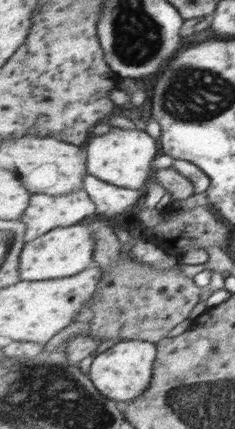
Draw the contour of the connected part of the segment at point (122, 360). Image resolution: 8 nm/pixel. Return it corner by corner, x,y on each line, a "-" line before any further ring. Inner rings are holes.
127,339
99,353
91,362
89,375
94,385
110,399
128,402
148,390
154,373
158,348
156,343
143,339

